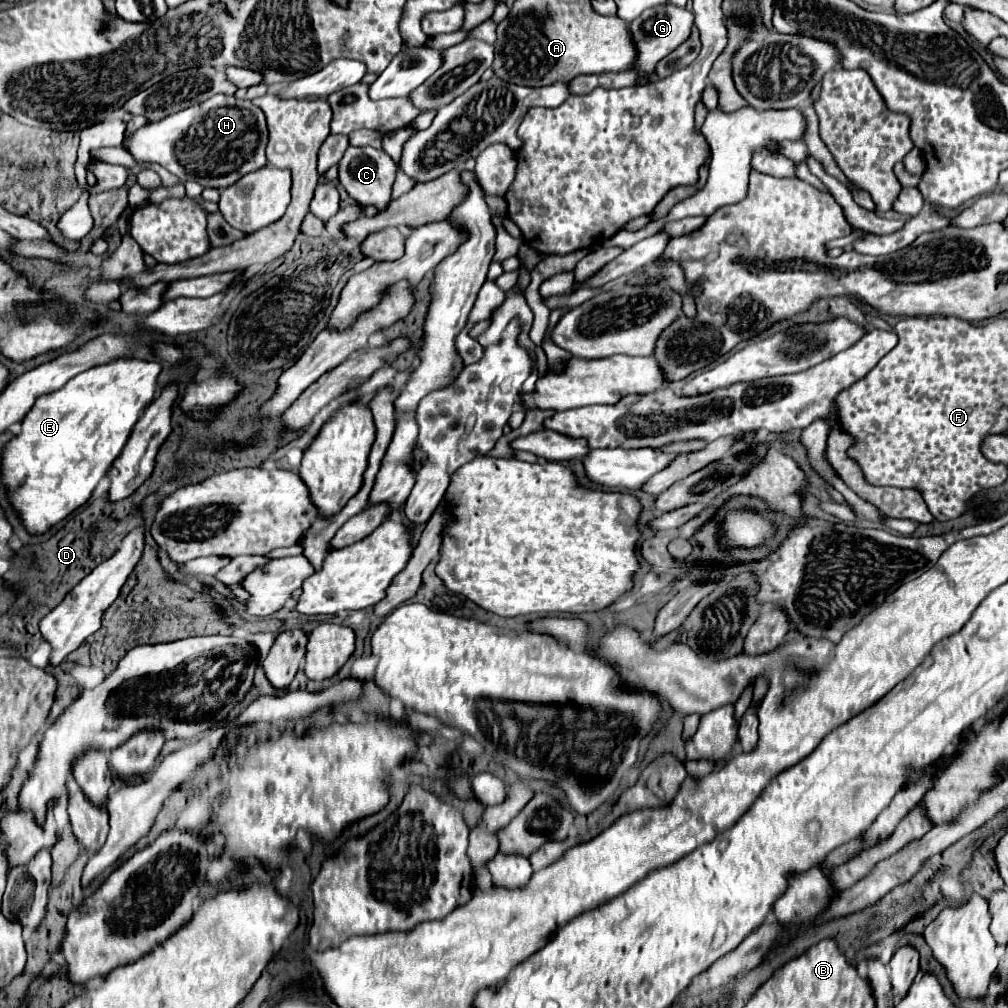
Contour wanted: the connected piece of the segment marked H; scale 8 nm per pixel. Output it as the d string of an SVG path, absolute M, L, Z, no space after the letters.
M220 93L200 105L168 115L158 123L140 127L124 145L138 163L152 161L180 177L182 183L196 181L202 187L222 191L240 177L266 165L268 127L264 111L252 105L252 101Z

